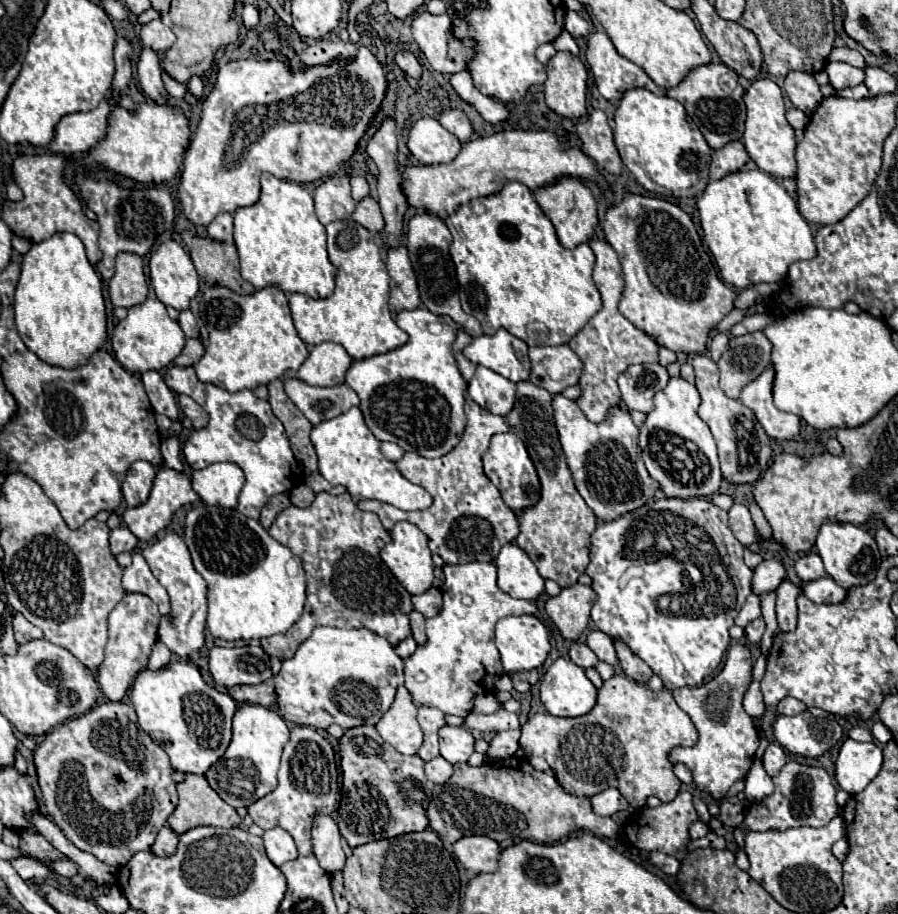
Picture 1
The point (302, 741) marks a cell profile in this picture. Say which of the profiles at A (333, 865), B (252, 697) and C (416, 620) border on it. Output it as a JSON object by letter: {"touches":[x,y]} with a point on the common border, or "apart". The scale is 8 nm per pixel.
{"A":{"touches":[312,825]},"B":"apart","C":"apart"}

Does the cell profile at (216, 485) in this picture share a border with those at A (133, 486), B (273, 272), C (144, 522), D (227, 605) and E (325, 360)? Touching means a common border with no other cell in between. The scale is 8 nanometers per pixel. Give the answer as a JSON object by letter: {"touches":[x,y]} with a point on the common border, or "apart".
{"A":"apart","B":"apart","C":{"touches":[195,490]},"D":{"touches":[217,505]},"E":"apart"}

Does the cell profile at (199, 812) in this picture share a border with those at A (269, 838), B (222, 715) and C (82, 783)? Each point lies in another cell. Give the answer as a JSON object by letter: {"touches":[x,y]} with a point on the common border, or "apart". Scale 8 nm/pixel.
{"A":"apart","B":{"touches":[195,773]},"C":{"touches":[177,802]}}

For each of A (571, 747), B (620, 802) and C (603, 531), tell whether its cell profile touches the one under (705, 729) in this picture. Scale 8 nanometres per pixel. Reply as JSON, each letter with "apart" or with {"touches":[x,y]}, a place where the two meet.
{"A":{"touches":[693,725]},"B":"apart","C":{"touches":[708,677]}}

